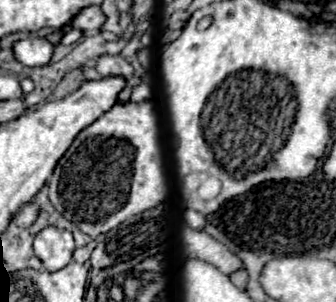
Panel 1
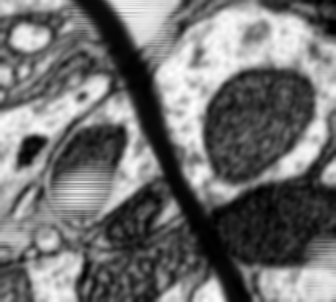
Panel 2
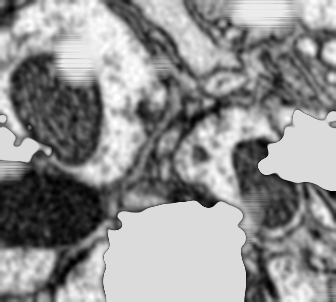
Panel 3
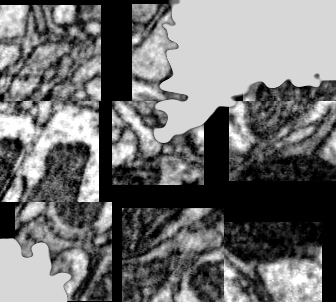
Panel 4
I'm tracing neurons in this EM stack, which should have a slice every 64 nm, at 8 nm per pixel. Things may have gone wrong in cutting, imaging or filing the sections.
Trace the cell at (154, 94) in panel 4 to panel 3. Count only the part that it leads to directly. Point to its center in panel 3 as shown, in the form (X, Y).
(222, 84)

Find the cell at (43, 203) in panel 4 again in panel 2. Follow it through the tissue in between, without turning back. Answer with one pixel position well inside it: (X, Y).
(24, 207)

